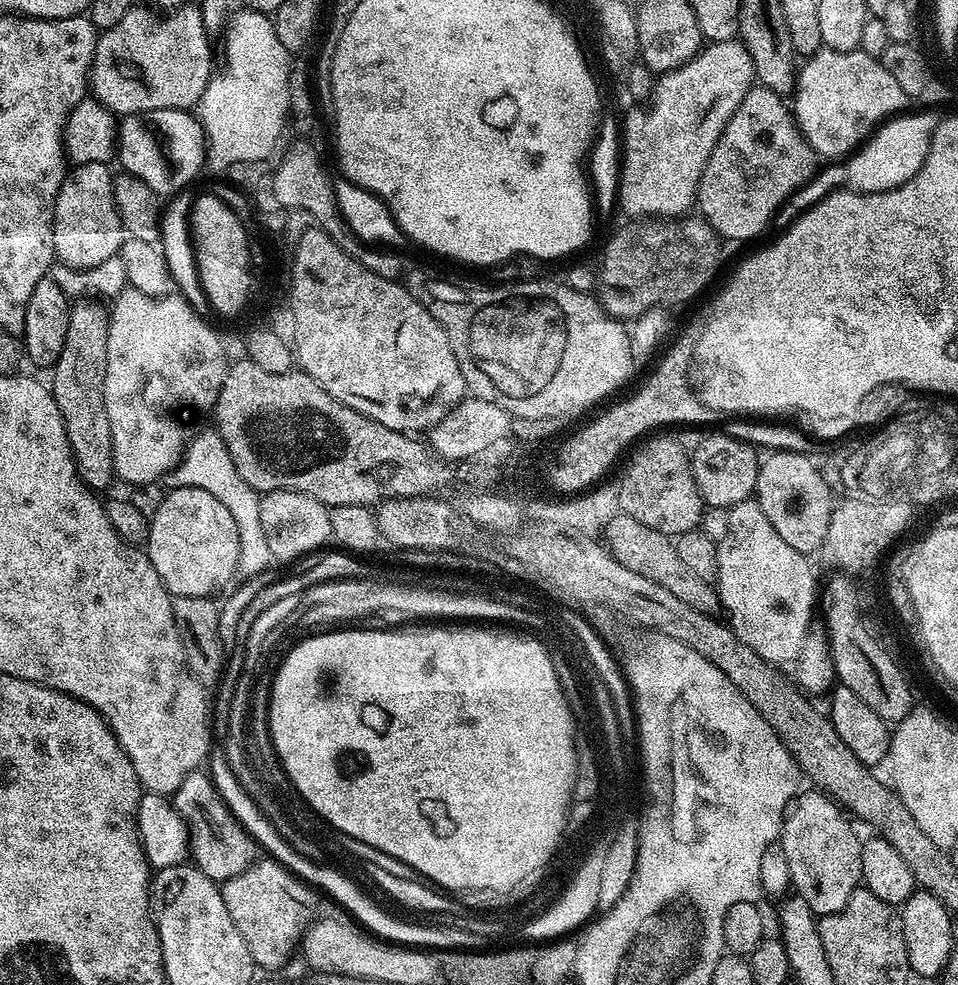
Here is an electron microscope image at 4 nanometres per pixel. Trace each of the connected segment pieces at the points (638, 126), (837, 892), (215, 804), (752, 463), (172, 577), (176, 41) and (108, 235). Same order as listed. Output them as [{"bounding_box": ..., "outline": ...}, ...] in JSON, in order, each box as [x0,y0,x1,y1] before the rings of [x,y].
[{"bounding_box":[618,38,756,218],"outline":[[[733,38],[731,40],[714,40],[707,46],[701,47],[700,51],[696,53],[693,60],[688,60],[680,68],[676,68],[673,72],[667,72],[661,75],[659,79],[655,81],[654,91],[651,93],[650,103],[647,105],[648,113],[645,116],[632,116],[628,120],[628,129],[623,129],[622,132],[622,167],[618,172],[618,204],[621,204],[626,211],[629,212],[629,217],[642,218],[670,218],[679,217],[683,215],[688,207],[693,207],[696,199],[696,186],[700,181],[701,170],[704,169],[704,163],[707,162],[709,154],[712,152],[712,148],[715,144],[716,137],[720,134],[723,124],[727,123],[727,120],[732,117],[733,110],[736,105],[740,103],[740,100],[748,92],[749,88],[753,87],[756,80],[756,71],[754,70],[754,62],[750,58],[750,50],[746,48],[743,41],[739,38]]]},{"bounding_box":[778,790,862,918],"outline":[[[819,790],[811,791],[801,791],[788,805],[780,826],[778,843],[786,854],[795,895],[800,896],[802,902],[806,902],[806,906],[810,906],[810,910],[819,918],[842,910],[853,890],[861,887],[862,840],[856,837],[852,829],[853,821],[832,797],[825,796]]]},{"bounding_box":[174,770,258,882],"outline":[[[197,770],[184,779],[174,794],[174,807],[190,829],[190,856],[195,867],[211,880],[223,882],[238,878],[251,864],[256,863],[258,845],[236,821],[235,814],[229,810],[228,803],[220,797],[220,792],[212,783],[211,775],[204,773],[203,776],[202,773]]]},{"bounding_box":[690,434,761,508],"outline":[[[725,434],[708,436],[690,456],[692,480],[696,483],[696,491],[708,508],[733,508],[749,499],[756,491],[761,457],[756,457],[757,449],[746,441],[734,439]]]},{"bounding_box":[146,488,240,596],"outline":[[[172,488],[158,506],[158,514],[150,517],[146,551],[158,578],[168,587],[173,596],[212,596],[236,569],[236,558],[240,549],[237,526],[230,518],[230,510],[214,498],[214,494],[197,488]]]},{"bounding_box":[90,6,212,118],"outline":[[[136,6],[129,7],[118,26],[99,33],[90,73],[91,95],[120,118],[139,116],[141,112],[150,110],[191,109],[199,105],[200,95],[210,83],[211,76],[208,75],[212,72],[212,52],[208,43],[209,37],[203,31],[195,32],[188,24],[178,25],[176,32],[172,32],[168,24],[140,24],[139,10]]]},{"bounding_box":[52,162,126,270],"outline":[[[98,162],[75,165],[65,175],[58,190],[58,198],[54,202],[52,229],[55,259],[63,267],[73,270],[100,268],[102,262],[113,259],[119,253],[126,239],[124,226],[112,198],[114,174],[108,167],[107,163]]]}]

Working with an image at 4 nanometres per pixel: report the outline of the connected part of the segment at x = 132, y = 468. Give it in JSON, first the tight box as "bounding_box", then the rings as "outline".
{"bounding_box":[103,286,230,486],"outline":[[[126,286],[116,293],[110,304],[110,338],[106,338],[106,364],[103,385],[104,413],[109,419],[109,430],[112,432],[112,471],[124,479],[128,486],[154,484],[163,481],[178,464],[183,461],[186,449],[196,436],[204,415],[211,413],[224,385],[224,377],[230,367],[230,360],[224,357],[224,344],[220,336],[183,300],[175,294],[151,296],[138,289]]]}

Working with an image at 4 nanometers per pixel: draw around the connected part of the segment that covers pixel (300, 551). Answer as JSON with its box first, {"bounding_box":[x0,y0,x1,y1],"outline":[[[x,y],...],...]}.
{"bounding_box":[258,490,331,564],"outline":[[[274,490],[263,493],[258,506],[258,522],[273,561],[281,560],[284,564],[292,564],[303,555],[321,549],[331,539],[327,505],[301,492]]]}

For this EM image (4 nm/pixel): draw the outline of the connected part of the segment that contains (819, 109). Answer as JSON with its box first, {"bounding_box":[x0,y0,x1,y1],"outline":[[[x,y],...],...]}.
{"bounding_box":[794,50,910,158],"outline":[[[821,50],[816,55],[807,57],[798,72],[795,100],[794,115],[796,123],[800,125],[800,133],[807,138],[817,157],[820,158],[824,156],[847,157],[857,145],[868,140],[873,129],[884,124],[889,118],[903,113],[910,104],[902,86],[894,82],[890,70],[883,68],[877,57],[867,56],[859,50],[854,52]]]}

